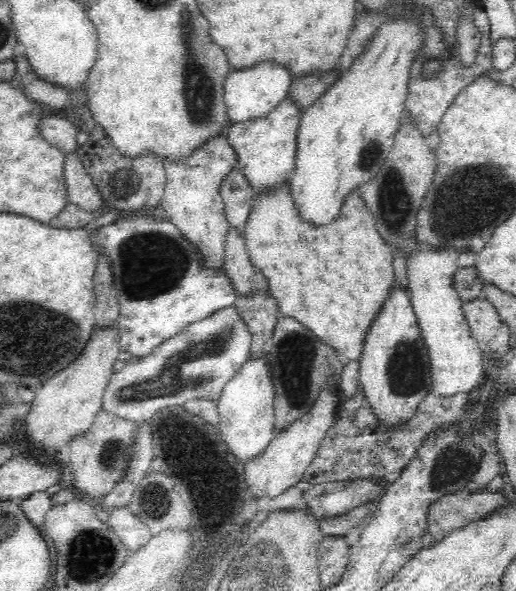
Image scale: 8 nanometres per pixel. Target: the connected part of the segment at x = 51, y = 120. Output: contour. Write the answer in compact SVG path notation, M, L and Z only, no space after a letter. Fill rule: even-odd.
M55 115L45 116L41 119L41 134L43 137L60 149L66 157L78 153L77 133L79 129L66 116L59 118Z

